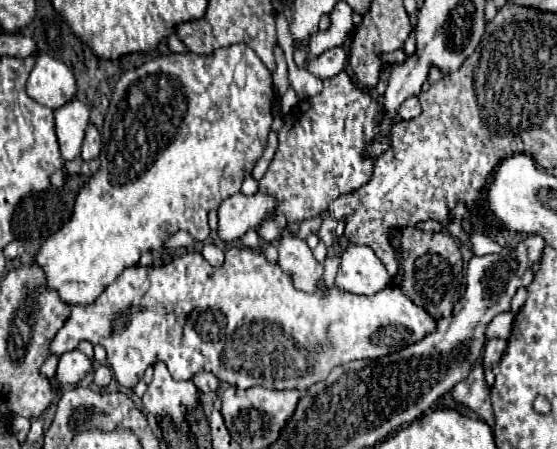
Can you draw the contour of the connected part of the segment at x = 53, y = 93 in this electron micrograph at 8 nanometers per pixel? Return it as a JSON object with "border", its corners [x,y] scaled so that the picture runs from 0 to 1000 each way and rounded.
{"border":[[[70,120],[66,143],[48,178],[48,209],[70,232],[102,245],[135,218],[135,169],[110,134]]]}

